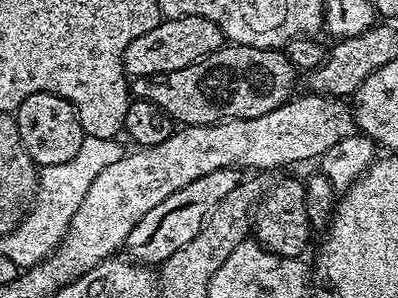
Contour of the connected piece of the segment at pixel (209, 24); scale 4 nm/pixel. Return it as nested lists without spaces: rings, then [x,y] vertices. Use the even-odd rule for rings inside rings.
[[[201,16],[169,18],[149,28],[145,36],[137,36],[137,40],[133,40],[129,48],[125,48],[123,69],[132,79],[173,72],[177,68],[189,68],[189,64],[201,61],[224,45],[225,39],[221,28],[217,28],[213,20],[205,20]]]

